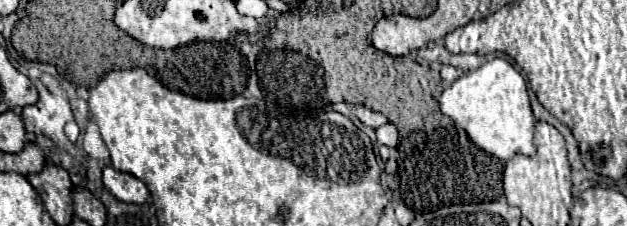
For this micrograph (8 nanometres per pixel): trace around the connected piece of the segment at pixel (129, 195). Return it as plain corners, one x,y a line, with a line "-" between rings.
104,167
102,181
104,181
104,187
116,199
120,199
124,203
146,203
146,199
148,199
146,185
130,173
122,173
114,167

